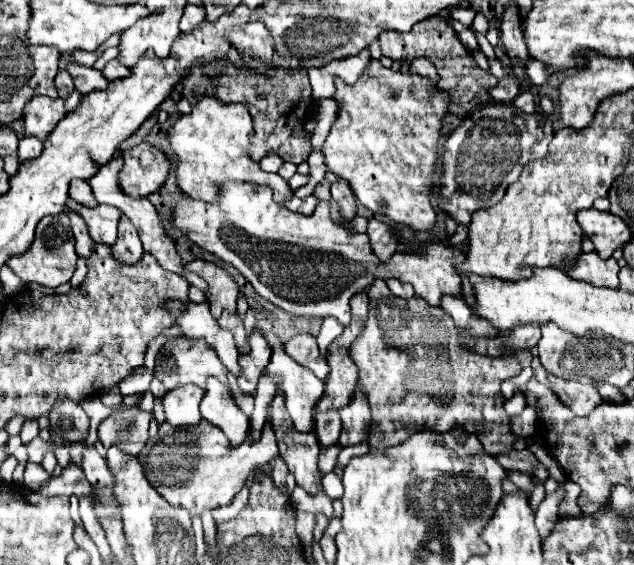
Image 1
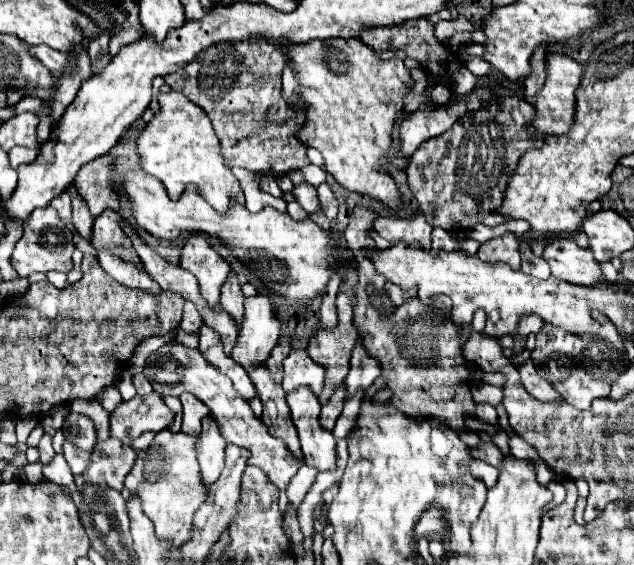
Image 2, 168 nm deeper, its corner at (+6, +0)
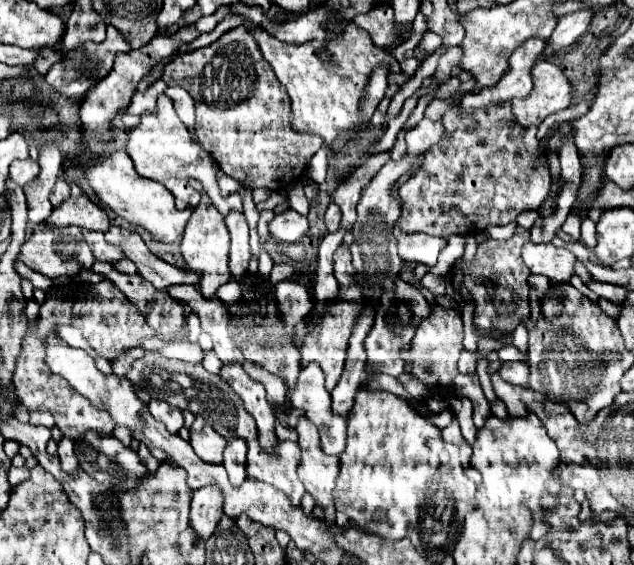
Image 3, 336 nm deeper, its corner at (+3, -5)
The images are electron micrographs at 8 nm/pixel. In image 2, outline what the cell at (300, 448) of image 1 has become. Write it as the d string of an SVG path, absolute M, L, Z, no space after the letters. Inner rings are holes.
M259 362L259 366L249 372L249 378L251 378L253 386L257 388L257 392L261 396L267 426L271 428L271 432L275 436L279 436L287 442L287 448L291 450L293 456L301 458L295 426L291 422L291 414L289 414L289 408L287 408L287 402L285 402L285 392L281 388L283 374L281 372L273 374L273 372L267 370L265 362Z

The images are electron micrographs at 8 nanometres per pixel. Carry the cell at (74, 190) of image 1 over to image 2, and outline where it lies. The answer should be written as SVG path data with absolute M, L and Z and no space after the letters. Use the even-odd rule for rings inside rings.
M69 190L71 192L71 198L73 198L73 226L75 230L91 240L91 226L93 226L93 216L87 212L87 204L83 204L83 200L79 198L79 194L75 190Z

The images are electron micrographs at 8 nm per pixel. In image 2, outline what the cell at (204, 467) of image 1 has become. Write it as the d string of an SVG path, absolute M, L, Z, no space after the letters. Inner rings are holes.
M179 434L179 446L173 442L163 442L157 446L149 446L145 450L137 450L137 460L133 470L125 478L125 488L131 496L139 496L143 502L143 512L155 524L157 536L169 540L173 546L181 546L191 538L193 532L193 516L199 506L205 502L207 488L199 476L199 464L195 460L195 438ZM175 452L185 458L175 458Z

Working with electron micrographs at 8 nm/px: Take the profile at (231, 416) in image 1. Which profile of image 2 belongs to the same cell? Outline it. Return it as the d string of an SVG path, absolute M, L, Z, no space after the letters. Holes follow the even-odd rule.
M213 416L203 420L203 432L197 444L197 462L201 468L203 484L213 484L223 472L223 458L225 458L227 440L221 436L219 426L215 424Z

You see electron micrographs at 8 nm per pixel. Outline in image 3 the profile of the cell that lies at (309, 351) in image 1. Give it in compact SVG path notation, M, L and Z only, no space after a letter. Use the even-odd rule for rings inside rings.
M318 363L302 367L290 401L316 425L324 453L340 455L346 447L346 421L330 409L330 393L324 387L324 373Z

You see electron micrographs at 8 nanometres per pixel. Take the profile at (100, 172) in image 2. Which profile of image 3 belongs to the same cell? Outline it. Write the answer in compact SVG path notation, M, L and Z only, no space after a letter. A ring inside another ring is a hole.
M72 185L70 199L52 211L52 215L48 217L48 223L54 227L78 225L90 231L108 231L110 227L110 221L104 209L88 201L88 197L78 185Z

